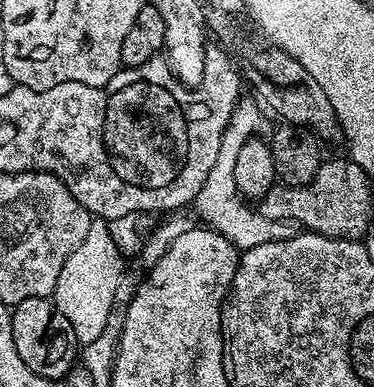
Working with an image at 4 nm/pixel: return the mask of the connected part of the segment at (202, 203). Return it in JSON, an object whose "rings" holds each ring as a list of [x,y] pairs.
{"rings":[[[246,99],[239,100],[238,104],[234,106],[230,125],[224,131],[220,143],[220,155],[216,155],[212,171],[208,171],[208,179],[204,179],[204,187],[200,187],[198,196],[192,202],[193,208],[198,208],[199,215],[206,220],[203,222],[209,228],[227,235],[233,233],[232,231],[243,231],[242,237],[235,234],[231,236],[235,249],[241,252],[246,252],[263,243],[283,241],[286,238],[297,236],[298,233],[297,228],[291,222],[268,219],[261,213],[250,215],[250,211],[246,207],[248,205],[238,198],[236,190],[238,156],[246,141],[262,133],[260,131],[262,129],[263,110],[259,109]]]}

